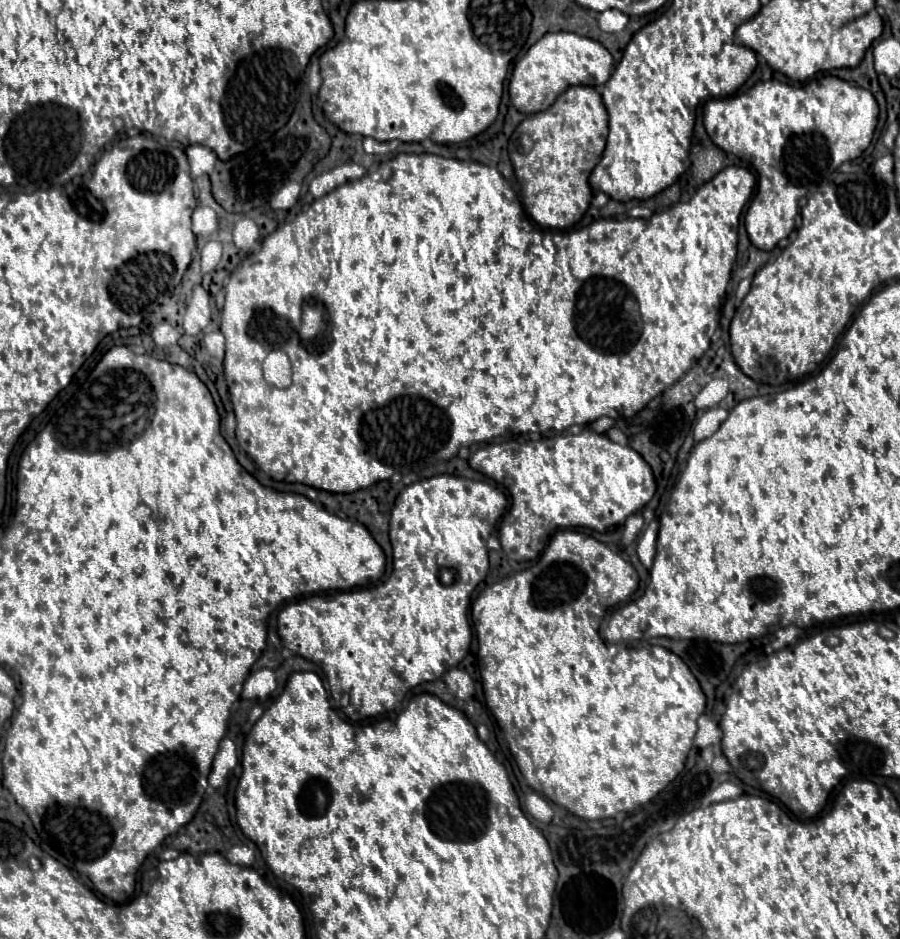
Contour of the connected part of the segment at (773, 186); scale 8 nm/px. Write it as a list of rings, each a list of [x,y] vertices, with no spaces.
[[[821,76],[801,86],[783,84],[779,80],[757,82],[747,92],[711,98],[703,106],[703,124],[709,138],[721,150],[745,158],[757,172],[757,194],[745,212],[745,228],[752,244],[761,250],[773,250],[779,240],[787,238],[795,228],[801,200],[815,194],[823,178],[829,178],[843,162],[855,160],[873,140],[877,126],[877,102],[865,88],[851,86],[837,76]]]

